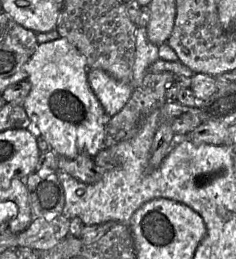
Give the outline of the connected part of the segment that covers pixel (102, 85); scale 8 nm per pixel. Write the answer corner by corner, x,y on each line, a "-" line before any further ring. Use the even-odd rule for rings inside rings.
90,68
88,82
110,117
126,105
133,91
131,82
119,81
101,69

